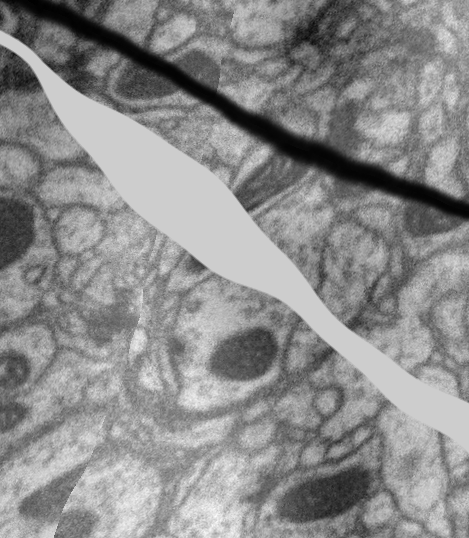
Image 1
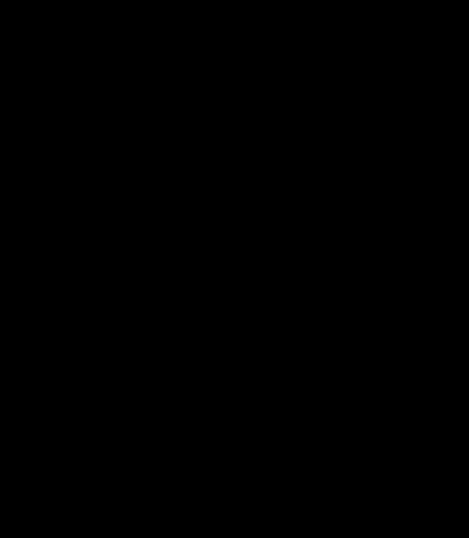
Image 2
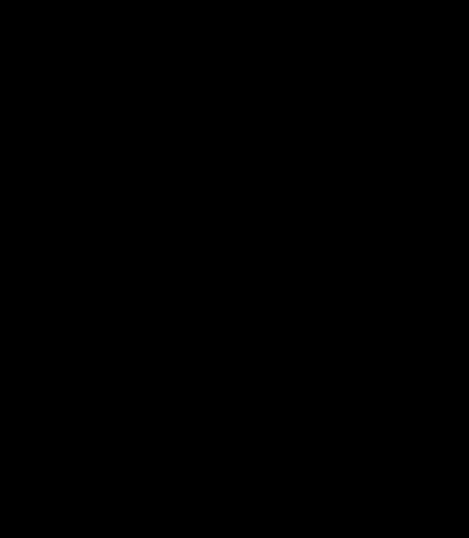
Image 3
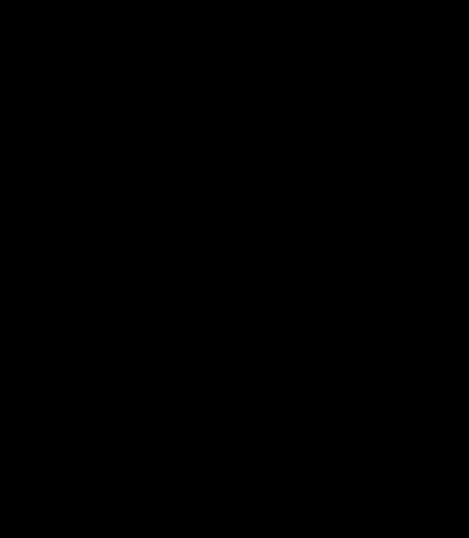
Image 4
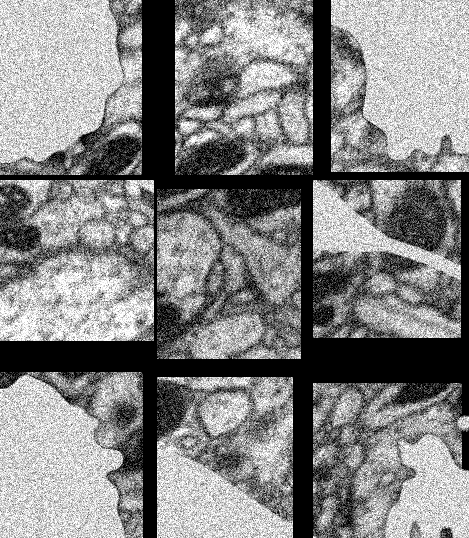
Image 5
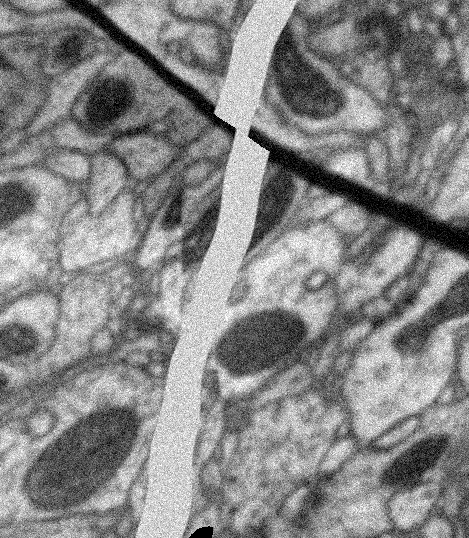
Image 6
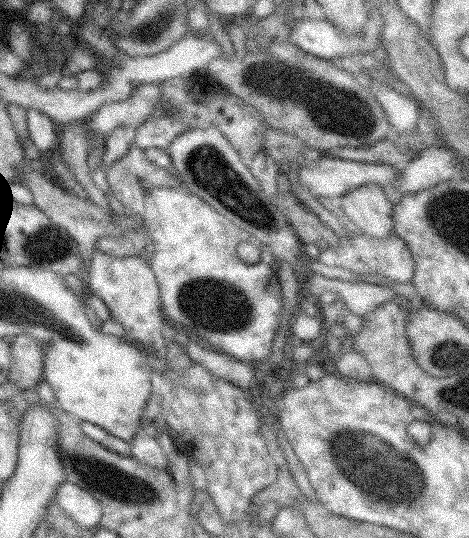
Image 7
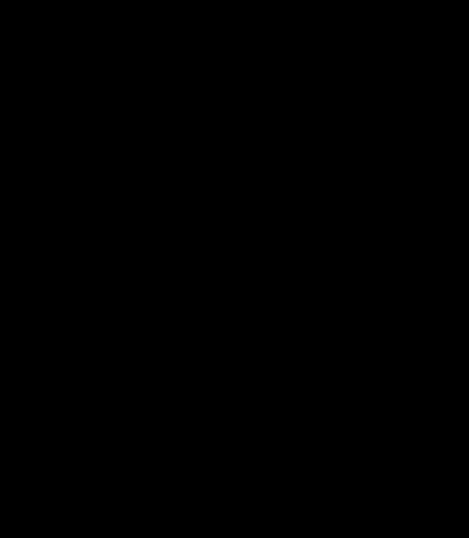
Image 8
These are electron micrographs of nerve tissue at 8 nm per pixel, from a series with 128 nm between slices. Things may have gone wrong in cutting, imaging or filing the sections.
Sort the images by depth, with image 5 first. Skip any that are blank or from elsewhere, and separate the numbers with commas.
5, 1, 7, 6

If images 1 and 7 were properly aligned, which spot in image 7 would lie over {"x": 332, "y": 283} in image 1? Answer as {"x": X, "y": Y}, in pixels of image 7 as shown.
{"x": 146, "y": 308}

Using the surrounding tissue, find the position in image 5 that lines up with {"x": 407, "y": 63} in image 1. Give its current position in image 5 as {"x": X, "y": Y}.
{"x": 271, "y": 17}

